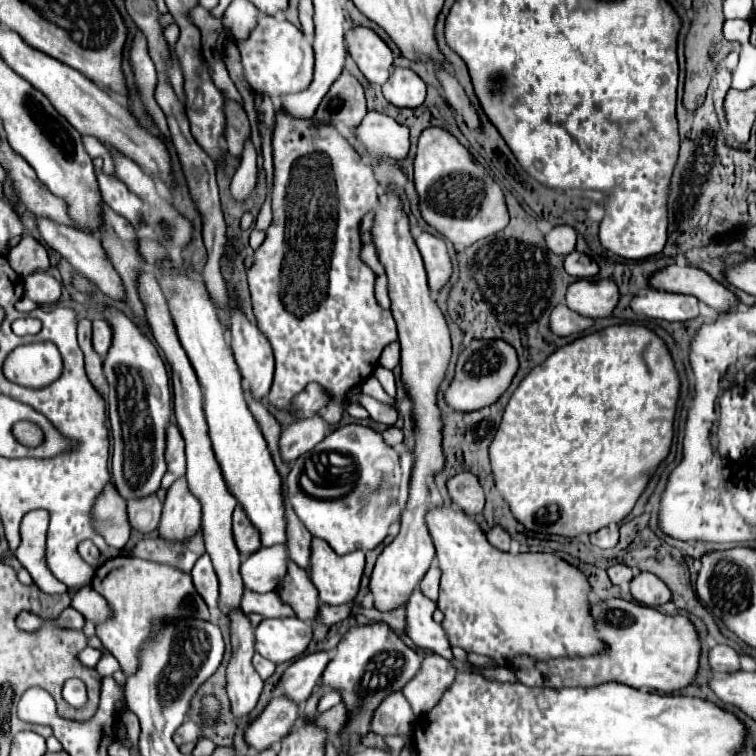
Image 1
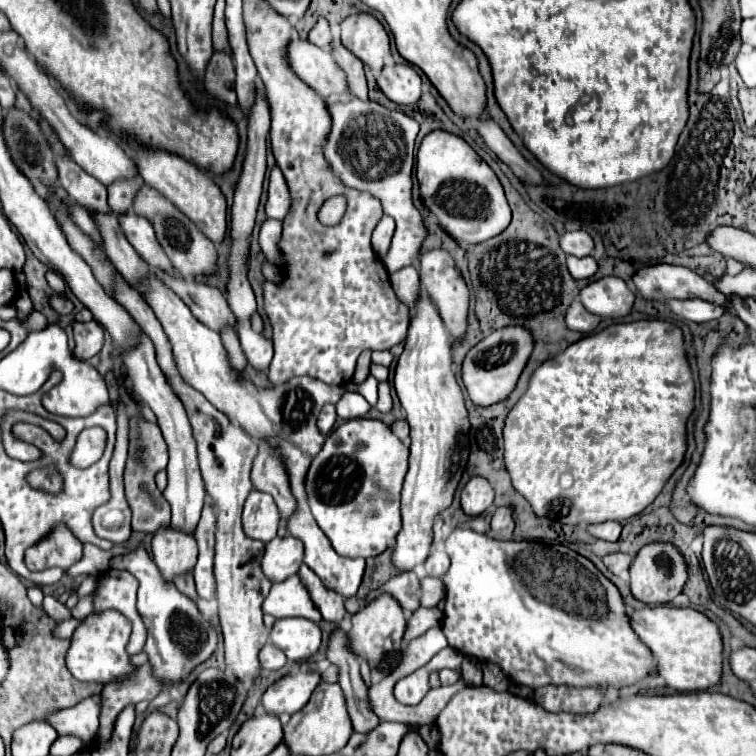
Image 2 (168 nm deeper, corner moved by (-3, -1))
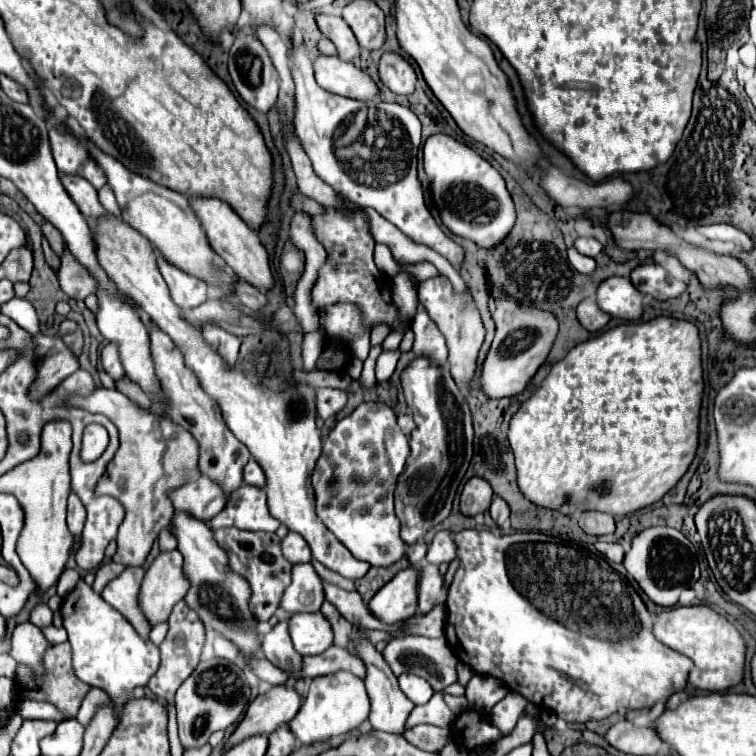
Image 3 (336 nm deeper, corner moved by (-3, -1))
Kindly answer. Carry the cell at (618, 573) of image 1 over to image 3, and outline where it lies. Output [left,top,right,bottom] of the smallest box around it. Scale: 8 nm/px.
[595,543,625,563]

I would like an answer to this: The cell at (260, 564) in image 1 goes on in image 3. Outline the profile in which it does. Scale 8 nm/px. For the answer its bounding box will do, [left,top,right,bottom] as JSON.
[281,531,311,565]

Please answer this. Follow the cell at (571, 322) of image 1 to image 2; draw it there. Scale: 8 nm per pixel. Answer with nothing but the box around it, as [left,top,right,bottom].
[565,301,601,333]

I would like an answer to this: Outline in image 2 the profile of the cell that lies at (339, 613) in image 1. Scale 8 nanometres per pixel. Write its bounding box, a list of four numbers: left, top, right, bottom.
[367,571,421,613]

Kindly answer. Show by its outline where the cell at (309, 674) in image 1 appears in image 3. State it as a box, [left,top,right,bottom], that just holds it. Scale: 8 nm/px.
[227,685,303,749]

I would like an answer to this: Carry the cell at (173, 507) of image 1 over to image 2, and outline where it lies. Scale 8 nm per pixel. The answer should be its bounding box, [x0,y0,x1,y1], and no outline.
[153,529,197,583]

